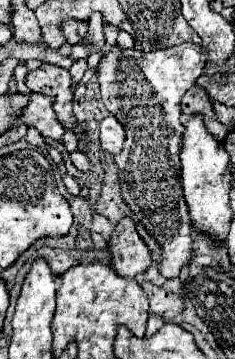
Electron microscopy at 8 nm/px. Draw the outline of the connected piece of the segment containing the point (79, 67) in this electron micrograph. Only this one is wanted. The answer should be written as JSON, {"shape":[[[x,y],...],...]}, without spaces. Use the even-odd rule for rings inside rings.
{"shape":[[[78,60],[78,62],[72,64],[72,68],[70,68],[70,74],[72,74],[72,86],[76,86],[76,84],[82,80],[82,76],[84,76],[86,70],[88,70],[86,60]]]}

